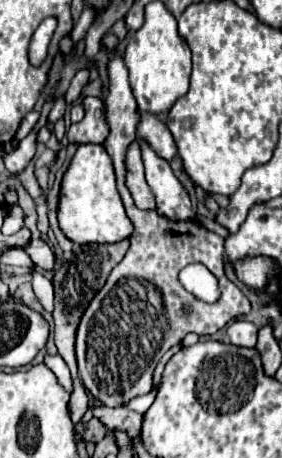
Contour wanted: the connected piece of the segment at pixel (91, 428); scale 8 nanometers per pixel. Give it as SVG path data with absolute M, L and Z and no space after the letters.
M91 418L87 424L79 424L79 434L81 434L81 438L85 440L85 442L99 442L99 440L103 440L105 436L107 436L107 428L97 420L97 418Z

